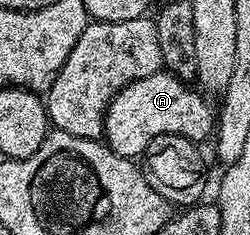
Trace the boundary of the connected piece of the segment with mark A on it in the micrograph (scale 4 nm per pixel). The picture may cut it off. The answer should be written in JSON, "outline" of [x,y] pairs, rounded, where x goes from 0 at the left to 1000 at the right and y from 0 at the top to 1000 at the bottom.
{"outline":[[[640,294],[620,319],[580,328],[564,345],[532,345],[500,379],[472,387],[452,413],[452,430],[428,451],[428,489],[412,502],[412,591],[428,621],[452,651],[536,681],[544,668],[568,664],[584,647],[588,621],[648,574],[720,574],[760,591],[784,617],[808,613],[808,591],[836,587],[832,596],[840,596],[868,536],[864,460],[844,460],[812,426],[820,404],[808,383],[768,370],[736,340],[708,332],[704,319]]]}

